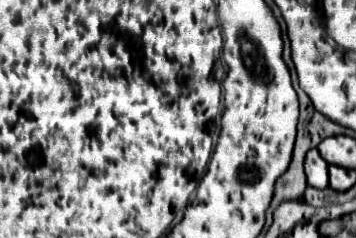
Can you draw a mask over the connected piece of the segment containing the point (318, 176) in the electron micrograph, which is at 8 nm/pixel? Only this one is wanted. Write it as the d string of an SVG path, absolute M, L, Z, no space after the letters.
M312 148L306 154L304 168L306 168L306 178L308 178L310 186L314 186L314 188L328 186L328 164L324 162L324 158L320 156L320 152L316 148Z

